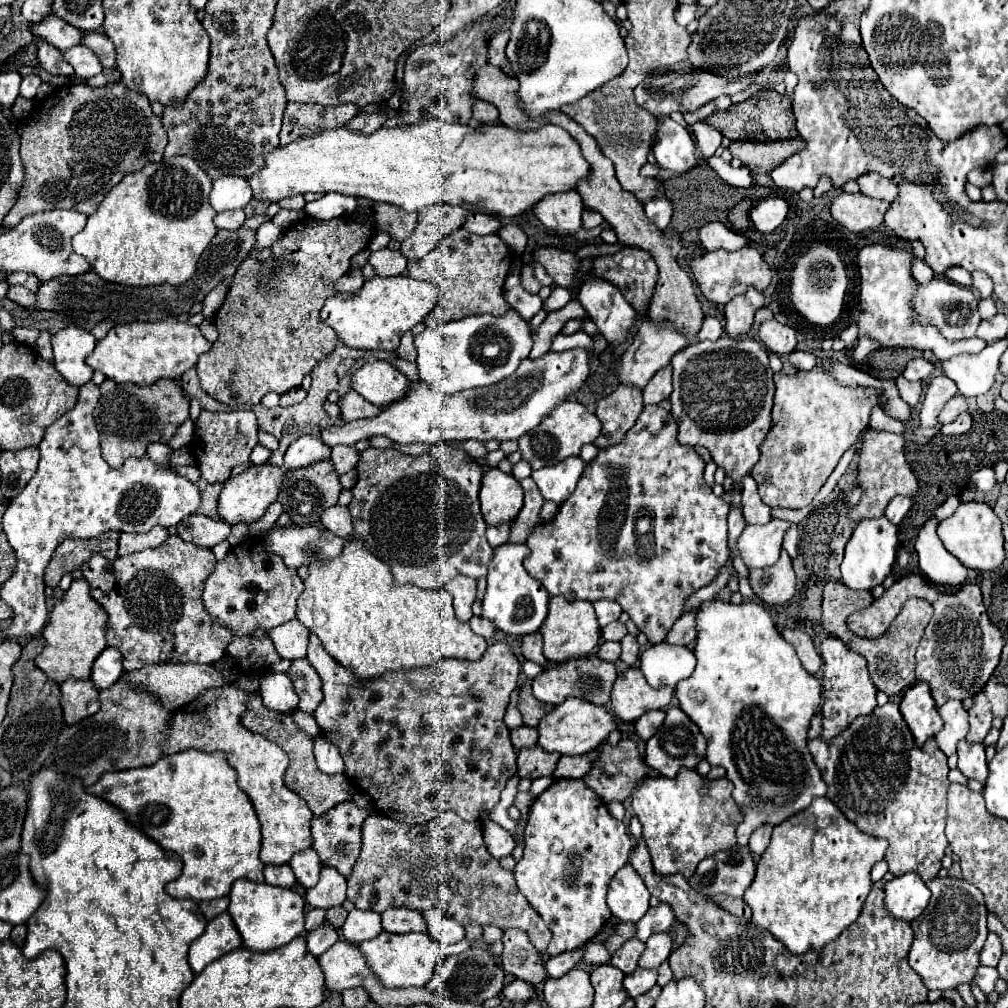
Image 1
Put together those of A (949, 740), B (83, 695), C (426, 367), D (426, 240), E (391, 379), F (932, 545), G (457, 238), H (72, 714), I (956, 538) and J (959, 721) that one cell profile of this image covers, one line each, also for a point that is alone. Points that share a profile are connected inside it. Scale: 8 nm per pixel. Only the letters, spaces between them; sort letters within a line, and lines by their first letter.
A J
B H
C
D
E
F
G
I

